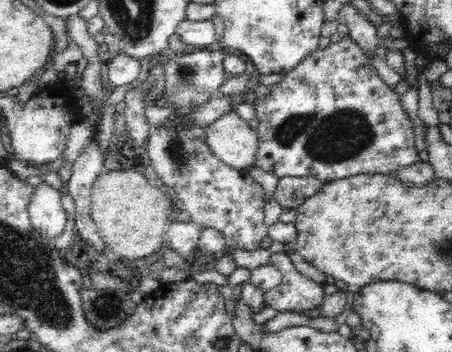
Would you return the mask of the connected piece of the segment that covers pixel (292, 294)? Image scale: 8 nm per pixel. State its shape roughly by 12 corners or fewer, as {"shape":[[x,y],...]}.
{"shape":[[272,253],[282,271],[264,292],[278,312],[308,313],[323,302],[323,283],[299,273],[287,253]]}

